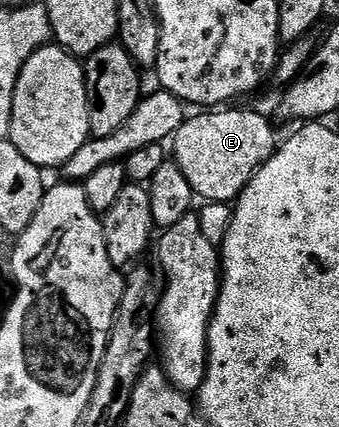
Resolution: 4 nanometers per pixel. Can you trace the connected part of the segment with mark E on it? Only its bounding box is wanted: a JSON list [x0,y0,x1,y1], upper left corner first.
[172,109,276,203]

